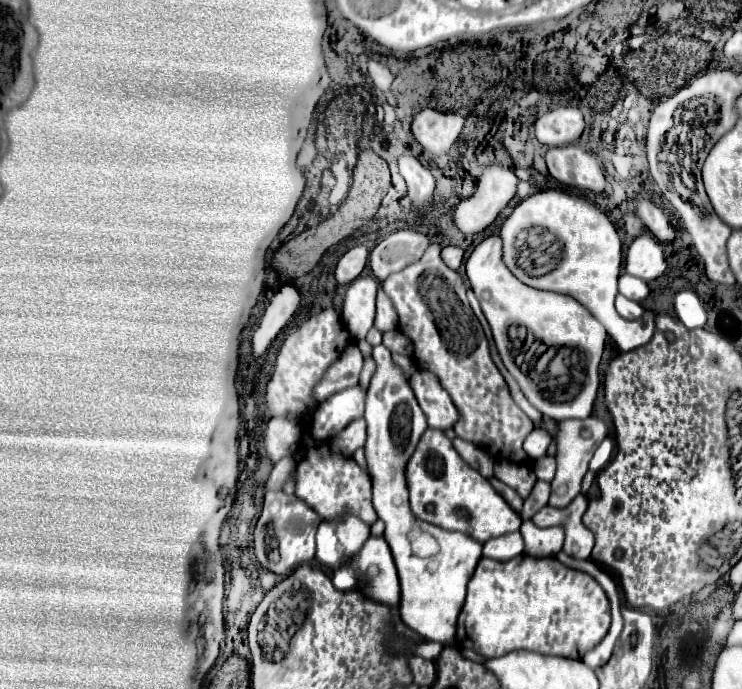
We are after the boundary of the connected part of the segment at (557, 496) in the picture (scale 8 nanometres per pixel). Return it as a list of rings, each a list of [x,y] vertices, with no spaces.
[[[588,417],[584,421],[556,421],[556,477],[552,479],[552,493],[550,493],[550,505],[562,507],[568,505],[572,497],[580,493],[582,477],[588,471],[588,463],[598,447],[598,443],[608,435],[608,427],[598,417]]]

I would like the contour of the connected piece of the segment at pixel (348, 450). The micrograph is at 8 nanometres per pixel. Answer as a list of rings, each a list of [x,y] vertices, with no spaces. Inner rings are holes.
[[[356,419],[356,423],[348,425],[344,431],[332,437],[332,447],[336,447],[336,451],[340,451],[342,455],[352,457],[352,453],[364,445],[364,439],[366,439],[364,419]]]

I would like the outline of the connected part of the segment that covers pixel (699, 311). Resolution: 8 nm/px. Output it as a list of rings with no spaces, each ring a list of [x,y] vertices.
[[[678,291],[674,295],[674,313],[686,329],[698,329],[706,325],[706,309],[694,291]]]

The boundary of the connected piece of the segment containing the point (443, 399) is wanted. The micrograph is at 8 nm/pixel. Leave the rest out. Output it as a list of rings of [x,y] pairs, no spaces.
[[[416,371],[408,379],[408,385],[414,391],[418,405],[422,407],[422,411],[428,419],[428,427],[448,429],[456,423],[458,411],[450,403],[452,401],[450,395],[440,387],[440,381],[436,377],[432,377],[432,373]]]

